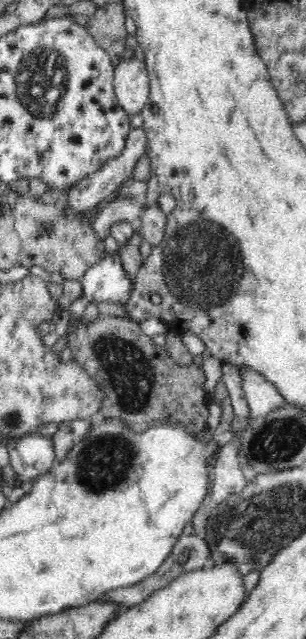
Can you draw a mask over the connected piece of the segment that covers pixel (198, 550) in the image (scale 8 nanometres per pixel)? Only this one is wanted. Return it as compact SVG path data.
M181 535L165 560L153 576L147 577L138 585L120 588L105 594L101 599L113 600L123 606L143 603L154 592L170 585L181 573L202 568L203 563L211 557L207 541L199 535Z

